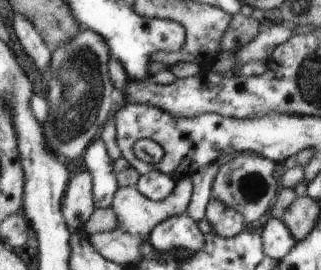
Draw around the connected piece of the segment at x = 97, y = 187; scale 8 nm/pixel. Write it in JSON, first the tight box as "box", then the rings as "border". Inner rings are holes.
{"box":[83,140,118,208],"border":[[[95,140],[95,143],[87,148],[83,164],[90,175],[94,208],[110,208],[111,198],[118,187],[113,174],[113,163],[107,156],[103,141]]]}

